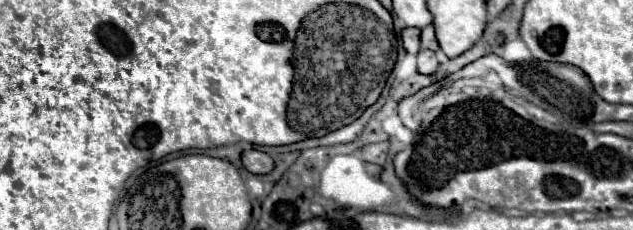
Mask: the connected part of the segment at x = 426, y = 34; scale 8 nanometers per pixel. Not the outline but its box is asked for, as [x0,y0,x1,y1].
[421,25,447,63]

